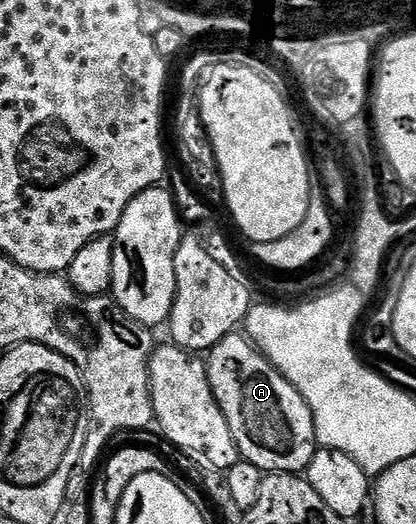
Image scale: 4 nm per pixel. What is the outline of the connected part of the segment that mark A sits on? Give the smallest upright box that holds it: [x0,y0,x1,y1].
[206,334,317,474]

